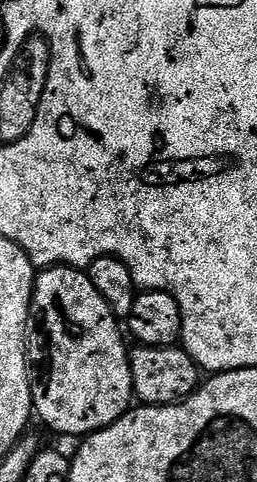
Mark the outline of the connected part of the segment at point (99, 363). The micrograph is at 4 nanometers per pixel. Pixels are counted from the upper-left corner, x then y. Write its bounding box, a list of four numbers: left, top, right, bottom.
[28,265,134,438]

